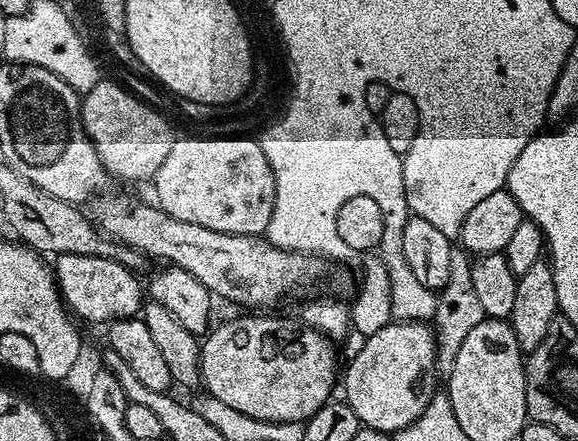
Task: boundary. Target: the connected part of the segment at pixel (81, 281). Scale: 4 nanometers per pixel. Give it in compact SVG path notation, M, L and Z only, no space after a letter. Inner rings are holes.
M57 255L53 258L54 279L69 312L86 321L113 323L125 317L137 317L144 304L144 285L137 281L135 270L112 259L92 255Z

